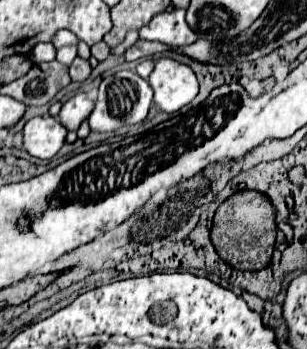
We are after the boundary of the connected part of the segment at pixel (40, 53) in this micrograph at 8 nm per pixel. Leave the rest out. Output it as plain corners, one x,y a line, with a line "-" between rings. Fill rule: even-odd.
37,43
33,51
27,55
33,63
51,62
55,60
55,47
53,43

